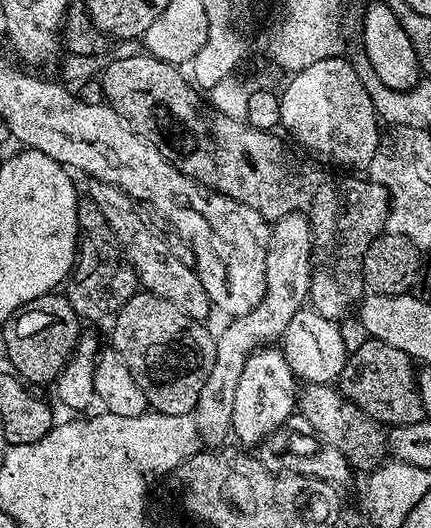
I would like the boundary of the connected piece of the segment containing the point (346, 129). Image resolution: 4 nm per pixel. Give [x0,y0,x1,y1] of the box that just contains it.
[280,56,382,166]

